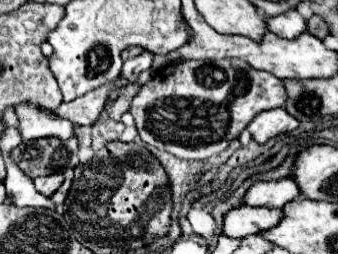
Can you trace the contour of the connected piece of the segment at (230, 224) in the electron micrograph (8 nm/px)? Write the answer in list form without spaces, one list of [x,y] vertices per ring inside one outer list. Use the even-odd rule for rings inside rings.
[[[250,206],[232,208],[224,214],[222,234],[230,238],[258,234],[260,230],[266,230],[278,224],[280,218],[282,218],[282,212],[272,208],[250,208]]]

